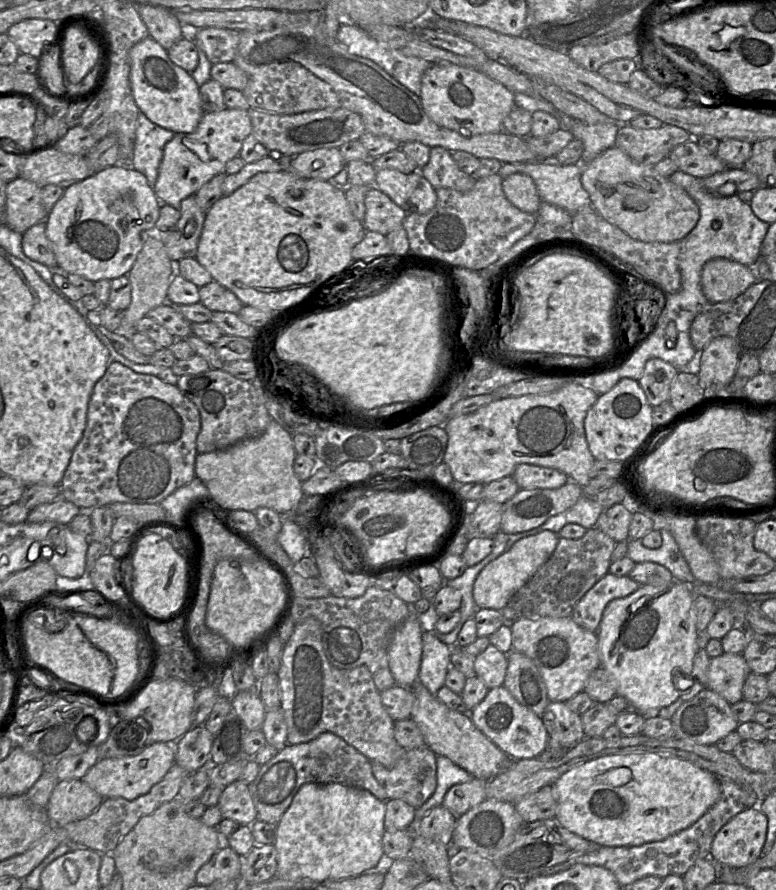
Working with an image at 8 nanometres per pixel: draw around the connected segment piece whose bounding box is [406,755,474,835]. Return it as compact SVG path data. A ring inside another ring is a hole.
M437 755L437 786L432 796L415 810L413 822L406 829L412 835L418 835L418 827L423 817L437 806L441 806L446 792L455 784L471 781L474 776L449 758Z

